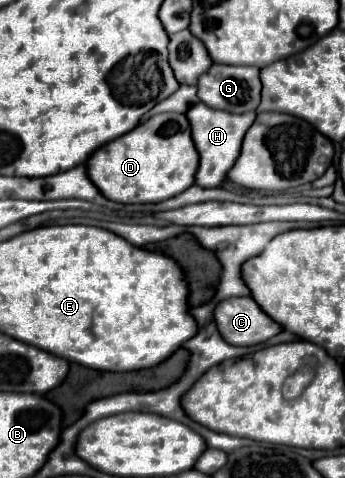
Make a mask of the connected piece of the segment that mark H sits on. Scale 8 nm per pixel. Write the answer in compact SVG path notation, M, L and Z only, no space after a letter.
M197 102L189 112L187 118L191 122L191 136L195 140L197 152L201 156L199 160L199 170L197 170L197 184L201 184L203 188L213 188L213 186L221 186L223 180L227 178L229 168L233 168L233 164L237 162L237 156L241 154L241 144L245 138L247 128L253 126L253 120L257 118L255 112L245 112L245 114L229 114L229 112L221 112L221 110L213 110L207 108L205 104Z

